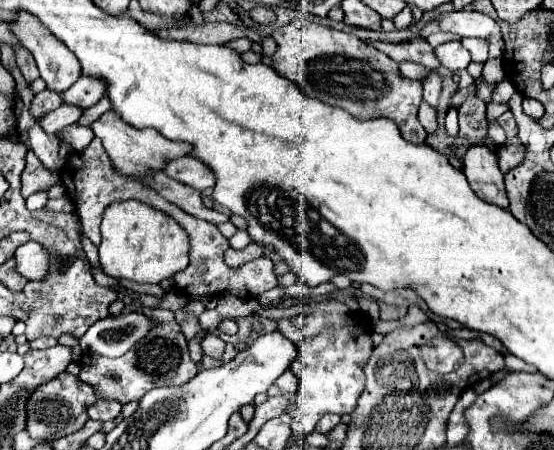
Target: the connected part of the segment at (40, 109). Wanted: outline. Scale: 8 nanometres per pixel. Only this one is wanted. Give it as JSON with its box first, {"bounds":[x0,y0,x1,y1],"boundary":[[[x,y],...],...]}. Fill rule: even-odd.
{"bounds":[30,89,62,119],"boundary":[[[44,89],[42,93],[38,93],[38,95],[34,97],[30,111],[32,111],[32,115],[34,115],[36,119],[40,119],[42,115],[46,115],[48,111],[58,109],[60,105],[62,105],[62,95],[60,95],[60,93],[54,93],[54,91],[50,91],[50,89]]]}

